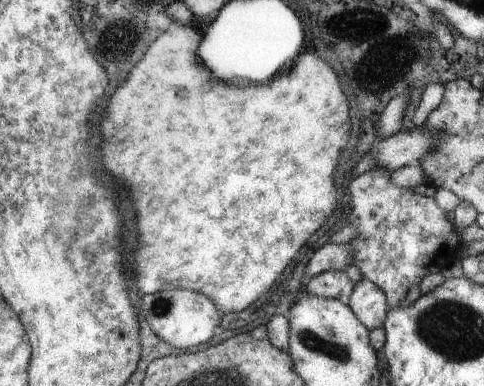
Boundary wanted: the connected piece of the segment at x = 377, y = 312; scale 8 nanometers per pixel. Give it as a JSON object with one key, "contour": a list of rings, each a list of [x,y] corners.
{"contour":[[[366,279],[356,283],[351,299],[346,301],[368,328],[380,328],[386,320],[389,306],[386,295],[377,286]]]}

